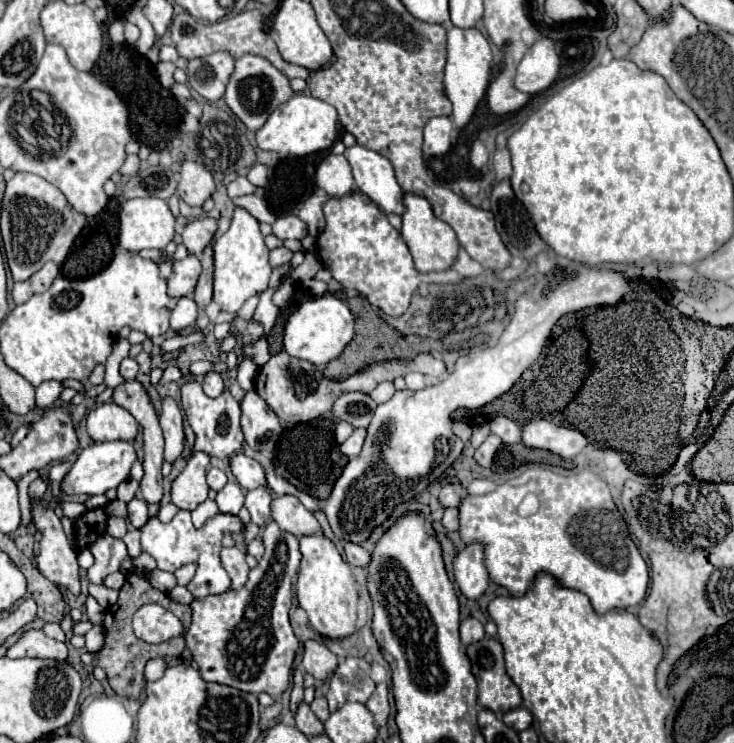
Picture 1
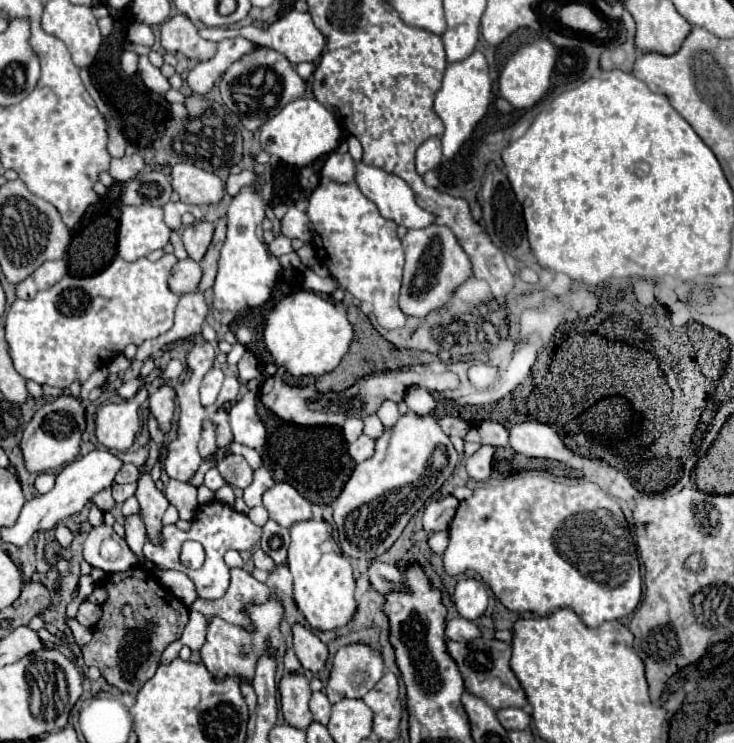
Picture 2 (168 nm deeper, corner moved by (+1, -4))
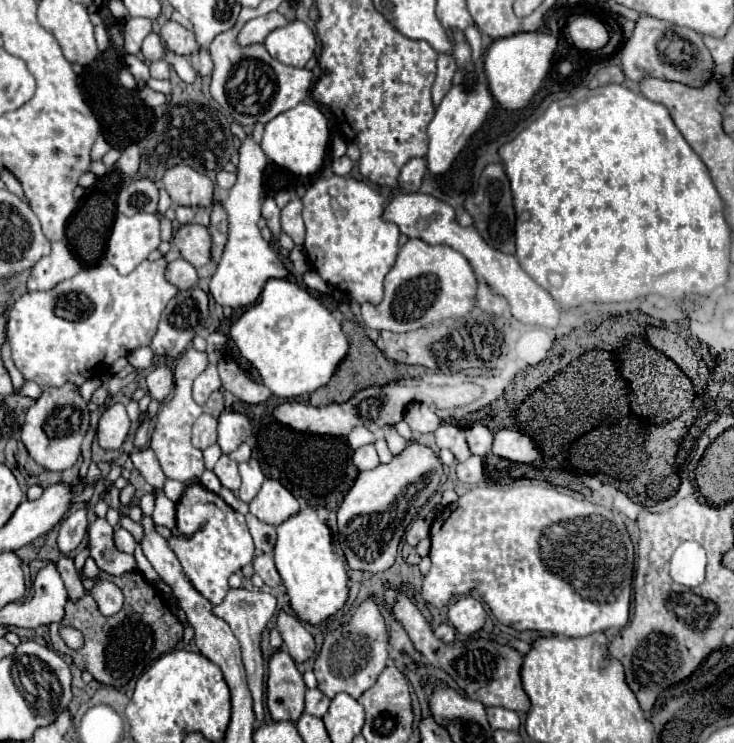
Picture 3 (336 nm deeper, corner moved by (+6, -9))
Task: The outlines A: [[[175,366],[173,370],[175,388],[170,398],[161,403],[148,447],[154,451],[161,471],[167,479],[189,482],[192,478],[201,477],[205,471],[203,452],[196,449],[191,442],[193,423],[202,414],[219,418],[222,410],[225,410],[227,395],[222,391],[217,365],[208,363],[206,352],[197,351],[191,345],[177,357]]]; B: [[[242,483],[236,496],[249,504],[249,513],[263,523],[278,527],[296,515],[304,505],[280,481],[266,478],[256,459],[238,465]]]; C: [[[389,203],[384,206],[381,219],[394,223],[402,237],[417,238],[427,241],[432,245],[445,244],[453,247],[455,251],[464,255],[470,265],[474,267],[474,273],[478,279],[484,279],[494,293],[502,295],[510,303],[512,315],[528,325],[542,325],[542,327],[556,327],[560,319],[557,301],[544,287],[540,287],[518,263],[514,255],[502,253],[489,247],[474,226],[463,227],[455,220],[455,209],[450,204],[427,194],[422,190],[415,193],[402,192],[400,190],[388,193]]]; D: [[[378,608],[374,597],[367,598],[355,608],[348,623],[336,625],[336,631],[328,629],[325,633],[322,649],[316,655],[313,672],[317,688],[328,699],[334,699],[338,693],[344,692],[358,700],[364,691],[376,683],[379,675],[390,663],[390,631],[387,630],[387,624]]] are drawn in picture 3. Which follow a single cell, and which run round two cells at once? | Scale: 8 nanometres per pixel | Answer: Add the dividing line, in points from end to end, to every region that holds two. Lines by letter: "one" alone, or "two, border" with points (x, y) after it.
A: two, border (208, 363), (193, 380), (192, 398), (197, 404), (203, 404), (213, 392), (221, 391)
B: two, border (267, 478), (263, 481), (259, 491), (249, 504)
C: one
D: one

